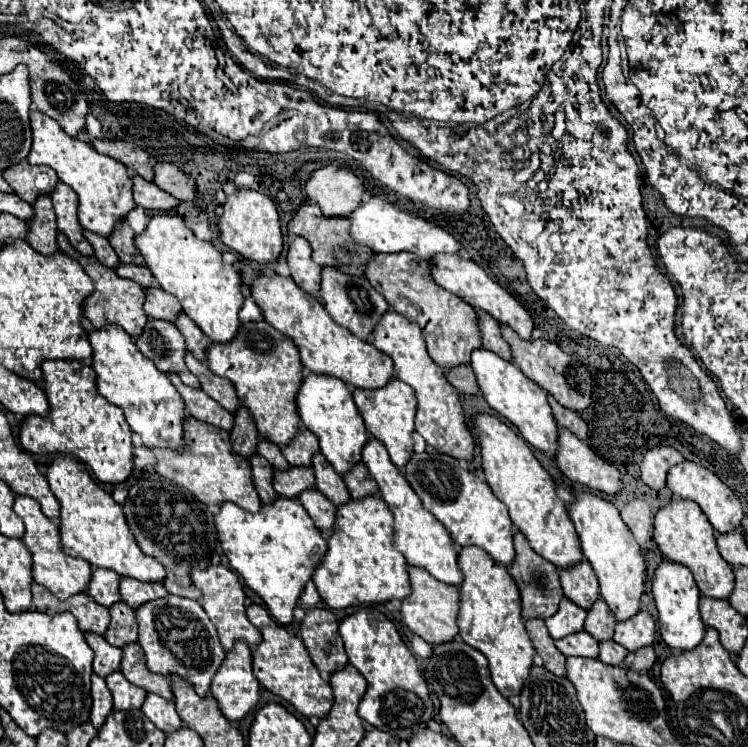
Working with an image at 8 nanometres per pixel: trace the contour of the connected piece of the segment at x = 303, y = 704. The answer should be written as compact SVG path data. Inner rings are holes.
M250 604L246 608L246 614L250 622L262 632L262 642L256 644L252 650L254 676L258 678L258 682L272 694L288 700L304 716L326 716L328 708L332 706L332 690L330 684L318 674L302 640L298 636L292 636L258 604Z

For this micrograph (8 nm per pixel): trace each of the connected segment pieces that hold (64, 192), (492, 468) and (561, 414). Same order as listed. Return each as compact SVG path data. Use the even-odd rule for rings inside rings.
M58 182L54 192L50 194L50 198L54 202L58 230L68 236L70 244L82 256L92 256L92 246L88 244L88 240L84 240L82 228L76 220L76 192L72 192L72 188L68 188L64 182Z
M492 414L472 416L472 432L480 444L482 470L488 486L492 488L494 496L506 504L510 520L526 536L530 546L558 568L580 562L580 540L568 516L568 510L554 492L554 480L534 458L528 444L508 424Z
M548 394L548 404L550 404L550 408L552 408L552 414L554 414L558 426L568 428L568 430L570 430L572 434L576 434L580 440L586 440L588 426L586 426L586 422L580 418L578 412L572 412L572 410L556 404L554 396L550 396L550 394Z

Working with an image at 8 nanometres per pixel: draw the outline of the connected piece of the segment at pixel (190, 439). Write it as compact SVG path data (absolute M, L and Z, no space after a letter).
M188 416L184 420L184 448L182 450L172 450L172 448L148 448L148 450L154 452L156 456L154 470L166 480L172 480L178 486L184 486L186 490L190 490L200 502L204 504L234 502L246 512L256 512L260 508L260 498L256 496L256 490L252 488L248 462L240 454L232 452L226 430L220 430L212 424L206 424Z

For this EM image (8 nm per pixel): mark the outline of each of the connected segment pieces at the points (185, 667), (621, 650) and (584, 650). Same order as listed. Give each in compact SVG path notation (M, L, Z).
M168 594L138 606L134 614L138 620L138 644L144 650L146 666L156 674L178 674L184 680L192 682L198 696L206 696L212 676L226 654L220 646L214 624L198 600Z
M602 640L600 642L600 660L604 662L604 664L622 664L622 660L624 660L624 656L628 654L628 650L624 648L624 646L620 646L620 644L616 644L614 640Z
M586 630L558 638L558 640L554 640L554 644L564 656L586 656L586 658L598 656L598 642Z

